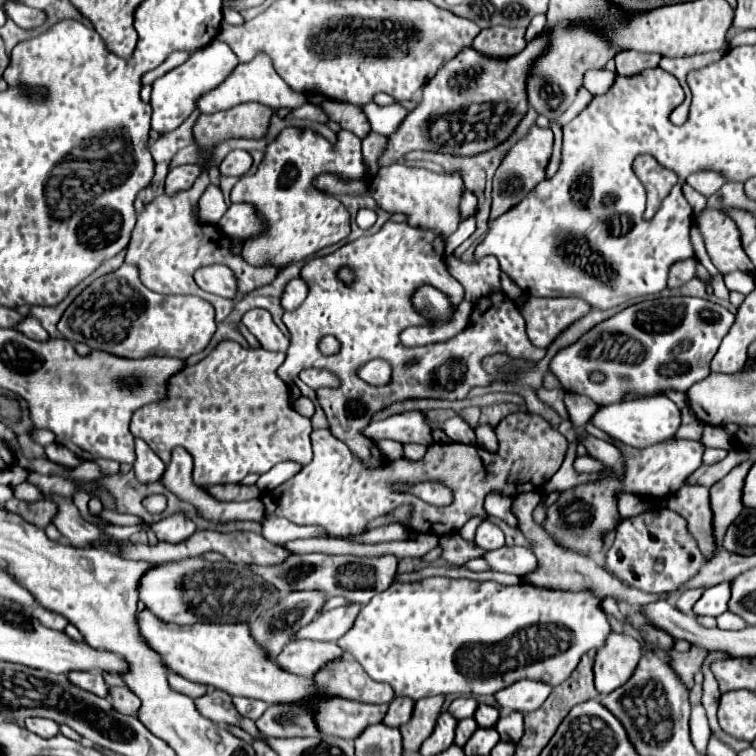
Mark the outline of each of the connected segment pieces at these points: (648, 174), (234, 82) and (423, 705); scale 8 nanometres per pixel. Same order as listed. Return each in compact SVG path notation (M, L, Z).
M640 155L633 162L633 170L636 177L642 181L646 193L648 193L648 205L644 211L646 221L654 217L658 211L662 199L670 193L670 189L678 183L678 175L666 167L662 167L654 157Z
M260 55L260 57L256 57L250 63L250 69L246 69L246 65L240 65L228 77L228 81L224 81L224 85L220 85L218 89L210 91L206 97L200 97L196 103L196 107L202 113L216 113L216 111L240 105L244 101L256 101L256 103L262 103L262 105L268 105L268 107L288 107L288 109L294 109L294 107L300 107L306 99L298 91L292 91L280 79L280 75L276 75L276 71L272 67L272 61L266 55Z
M442 695L426 697L426 699L416 701L412 719L406 725L400 727L402 737L404 737L404 751L416 753L420 749L420 745L424 743L424 739L432 735L436 719L440 715L442 703L444 703Z

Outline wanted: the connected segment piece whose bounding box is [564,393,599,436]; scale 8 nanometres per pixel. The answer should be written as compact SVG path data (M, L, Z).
M565 393L564 403L572 425L577 429L577 435L588 434L584 426L598 410L599 406L590 398L576 393Z

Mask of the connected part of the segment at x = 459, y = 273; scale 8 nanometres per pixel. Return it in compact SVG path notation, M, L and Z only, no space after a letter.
M450 255L446 257L446 265L450 275L462 283L466 301L474 303L496 289L500 291L500 263L492 255L472 262L464 262Z

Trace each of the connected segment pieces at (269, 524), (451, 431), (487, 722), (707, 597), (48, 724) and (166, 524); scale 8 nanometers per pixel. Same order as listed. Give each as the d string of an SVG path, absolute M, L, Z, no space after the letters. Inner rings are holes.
M266 515L262 519L262 525L264 525L262 535L274 545L280 545L284 541L292 541L294 537L318 537L318 539L328 537L320 527L302 527L302 525L290 523L288 519L276 517L276 515Z
M454 417L454 419L444 421L444 423L430 423L430 419L426 419L426 423L428 423L432 429L434 429L434 427L442 427L442 431L446 431L448 437L450 437L452 441L456 441L456 443L470 443L470 445L474 445L474 429L468 427L460 417ZM464 427L468 427L468 433L466 433Z
M480 705L474 713L474 719L478 721L480 727L494 727L498 717L500 717L500 711L496 707L490 707L490 705Z
M730 583L714 585L706 589L700 601L694 605L694 615L718 617L724 611L728 611L728 599L730 599Z
M30 717L26 719L26 729L40 735L40 737L54 737L58 735L58 723L50 721L50 719L40 719L40 717Z
M178 511L178 513L174 513L174 515L170 515L170 517L162 519L162 521L158 521L150 529L156 533L158 541L180 543L180 541L188 539L196 531L196 525L188 519L186 513Z

